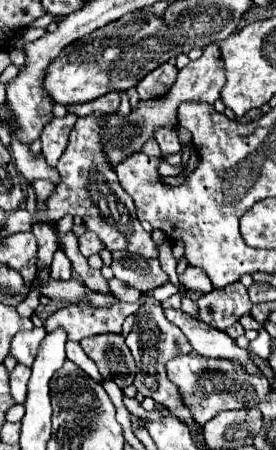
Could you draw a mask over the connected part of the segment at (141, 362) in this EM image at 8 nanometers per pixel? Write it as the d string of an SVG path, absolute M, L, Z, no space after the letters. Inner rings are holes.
M142 295L144 303L140 305L140 309L134 313L134 327L132 331L128 333L126 337L126 345L130 347L132 351L132 357L136 361L136 379L134 379L134 385L136 389L144 395L144 397L152 397L156 403L162 403L174 417L178 417L180 421L186 421L190 427L198 427L190 415L190 411L182 405L180 397L178 397L178 391L176 387L168 381L166 377L166 369L164 365L174 359L176 355L190 353L192 347L190 343L186 341L186 337L178 331L178 327L174 323L170 323L164 315L164 309L162 309L162 303L156 301L154 297L150 295Z

